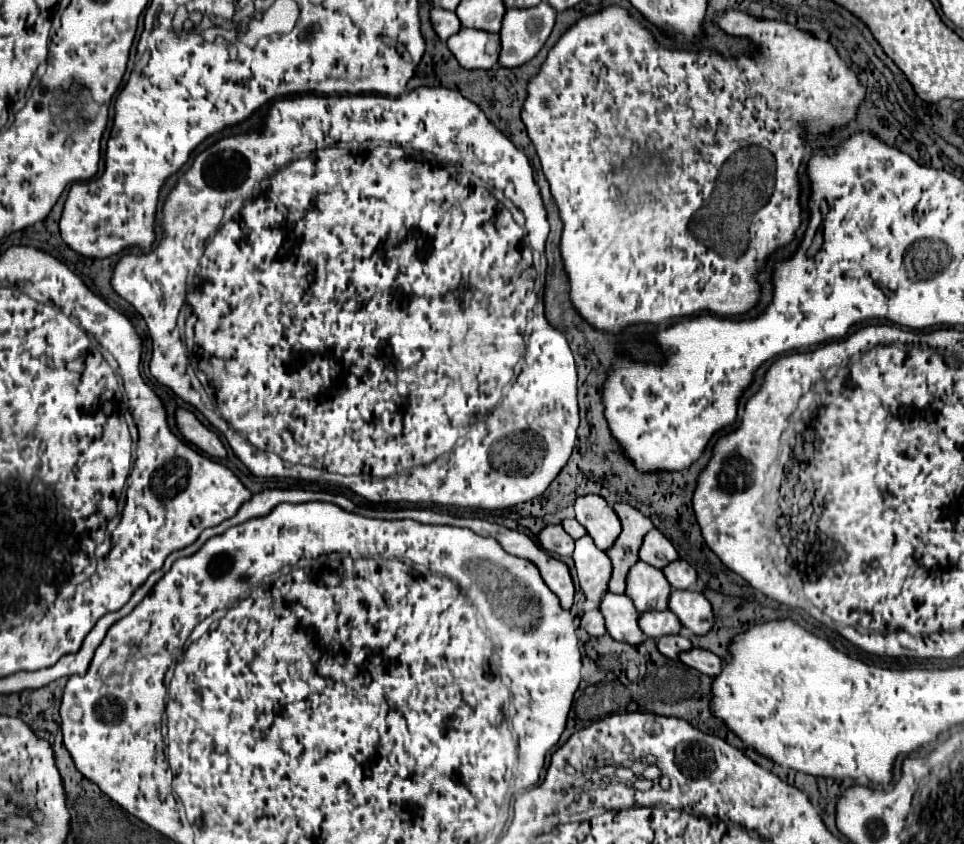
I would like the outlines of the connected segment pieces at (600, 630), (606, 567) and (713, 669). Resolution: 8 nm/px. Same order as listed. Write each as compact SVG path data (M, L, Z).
M598 608L588 610L582 616L582 624L580 624L590 636L604 636L606 634L606 624L604 624L604 616L602 612L598 612Z
M582 536L580 540L576 540L576 550L572 558L576 562L578 582L582 592L586 594L588 604L598 606L602 602L602 596L608 592L612 560L606 552L594 546L594 540L590 536Z
M692 648L686 654L682 654L680 660L686 666L690 666L690 668L694 668L694 670L710 676L710 678L716 678L724 668L724 660L720 656L716 656L708 650L698 650L698 648Z

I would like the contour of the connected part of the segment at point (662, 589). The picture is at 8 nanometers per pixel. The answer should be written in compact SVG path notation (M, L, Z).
M638 562L630 568L626 580L626 596L634 602L638 612L652 612L652 610L668 610L672 588L662 570L656 570L650 564Z

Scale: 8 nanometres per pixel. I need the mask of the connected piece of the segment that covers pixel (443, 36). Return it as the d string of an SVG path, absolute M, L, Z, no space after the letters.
M432 8L432 10L430 10L430 20L432 20L434 30L436 30L436 34L440 36L440 40L448 40L450 36L458 34L458 30L462 28L456 12L450 12L450 10Z

